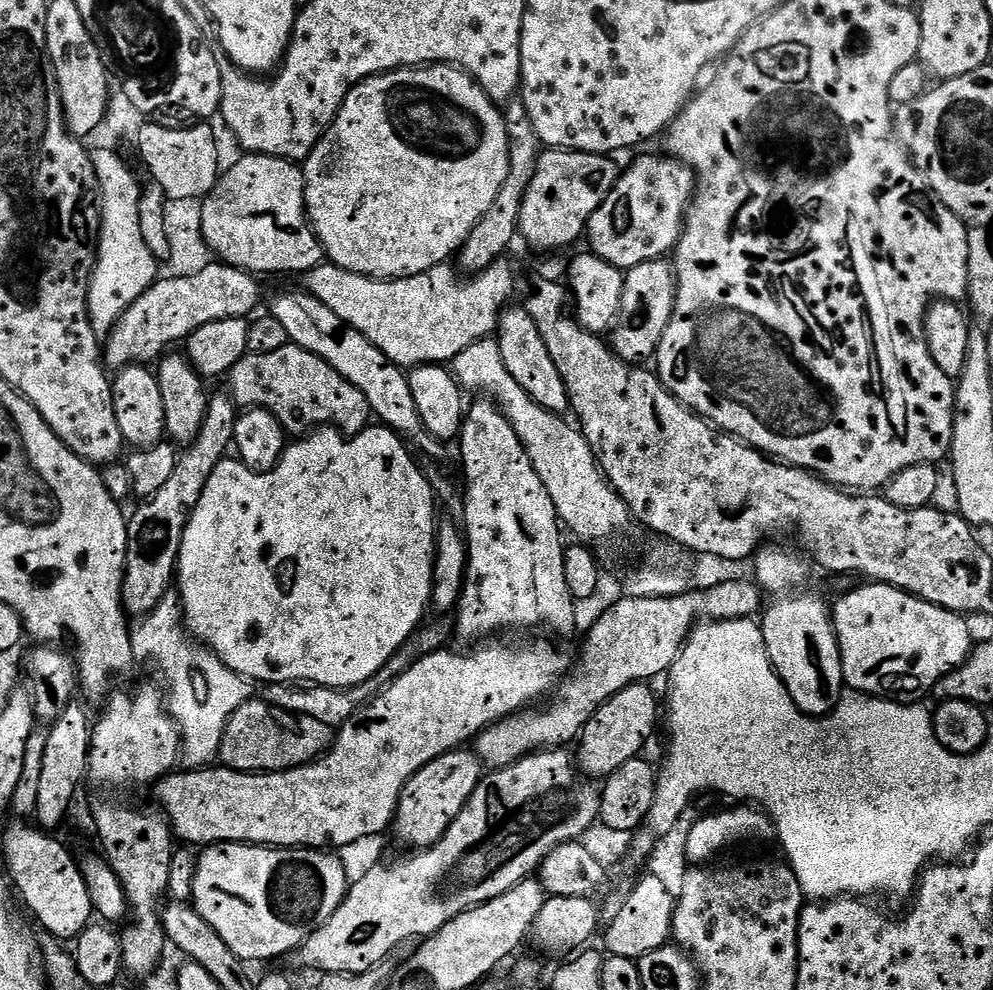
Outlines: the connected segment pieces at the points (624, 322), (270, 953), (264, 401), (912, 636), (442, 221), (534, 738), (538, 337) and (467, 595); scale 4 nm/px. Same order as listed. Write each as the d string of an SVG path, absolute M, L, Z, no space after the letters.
M667 259L642 262L638 266L627 269L620 315L616 317L616 323L610 333L612 351L624 363L633 366L640 366L651 361L655 357L656 348L662 342L662 334L670 322L675 305L676 273Z
M225 844L223 846L208 846L203 849L204 853L199 853L196 862L196 877L193 880L193 896L191 903L198 910L198 914L202 914L202 918L206 918L206 922L210 922L210 926L214 926L214 930L218 930L218 934L222 934L222 942L226 942L226 946L230 946L230 950L234 950L234 954L240 960L251 962L251 960L272 960L275 956L287 957L300 947L300 943L306 938L310 938L310 934L314 934L326 922L330 922L330 918L340 904L344 903L345 896L348 895L350 887L350 879L344 873L344 868L340 865L339 855L329 854L324 850L314 848L269 848L259 844Z
M291 342L282 350L274 350L274 354L242 357L232 367L231 380L230 395L241 409L263 406L280 419L289 433L308 434L335 425L345 434L355 434L364 431L373 419L362 390L350 386L325 360Z
M879 582L848 592L830 608L845 685L853 693L897 702L920 702L941 678L966 662L974 647L963 615Z
M434 64L431 66L421 66L419 68L397 68L394 72L383 72L381 76L370 76L358 86L354 86L350 90L350 94L346 94L346 98L342 102L342 106L338 110L338 114L334 118L334 122L325 130L324 137L316 143L314 150L303 161L302 171L304 173L304 207L308 210L308 222L311 224L316 237L319 238L320 244L324 248L324 255L331 263L336 264L339 268L350 270L359 276L371 276L374 280L401 280L403 276L413 276L414 274L422 274L426 270L430 270L434 266L451 261L453 257L460 251L460 247L468 241L468 236L474 230L474 226L483 218L490 206L494 206L494 202L498 198L498 194L502 191L502 182L506 182L506 174L510 170L510 158L508 157L508 139L506 138L506 122L504 121L504 113L491 100L486 92L482 90L482 86L478 86L478 82L473 76L450 64Z
M724 580L709 592L689 590L674 598L620 598L613 608L606 609L593 622L580 656L578 652L578 663L555 689L556 700L549 699L543 706L507 716L475 737L474 751L480 757L481 765L488 770L509 768L533 752L556 750L568 746L564 744L571 740L573 743L588 725L590 717L607 700L614 698L614 694L631 684L652 682L655 676L663 677L684 649L697 621L701 618L746 620L755 617L762 608L760 596L761 589L755 583Z
M509 306L500 313L498 343L502 350L502 362L506 362L506 370L538 406L547 412L564 414L570 405L566 386L562 382L562 374L558 374L558 366L554 366L554 358L550 358L550 350L546 350L546 342L542 342L542 334L538 334L538 326L534 326L534 318L522 306Z
M480 398L476 405L464 414L464 425L460 427L458 445L460 460L464 463L462 497L465 506L466 543L468 545L468 571L464 578L464 592L454 612L455 635L472 642L484 642L495 632L507 628L536 628L545 624L556 632L572 632L576 628L577 601L566 586L564 565L565 541L560 541L562 525L542 486L542 478L534 470L528 450L518 438L514 426L505 418L496 403Z

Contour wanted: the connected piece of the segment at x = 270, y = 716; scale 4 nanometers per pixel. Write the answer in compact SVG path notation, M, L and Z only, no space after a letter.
M253 698L238 706L238 710L234 710L224 731L218 760L223 767L233 768L239 772L285 772L291 768L301 768L303 764L311 764L313 760L319 760L333 743L333 725L318 722L318 718L296 716L292 712L266 703L262 698Z

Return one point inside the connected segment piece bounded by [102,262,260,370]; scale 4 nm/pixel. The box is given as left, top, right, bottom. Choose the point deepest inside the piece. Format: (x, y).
(172, 309)

